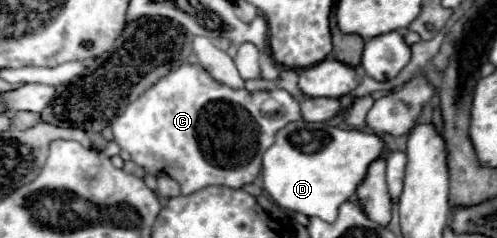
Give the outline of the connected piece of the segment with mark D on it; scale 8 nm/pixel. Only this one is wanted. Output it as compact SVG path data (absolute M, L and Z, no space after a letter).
M289 122L277 132L275 144L263 156L263 188L281 208L335 222L339 206L355 194L367 166L381 154L383 142L375 134L327 126L325 122Z

